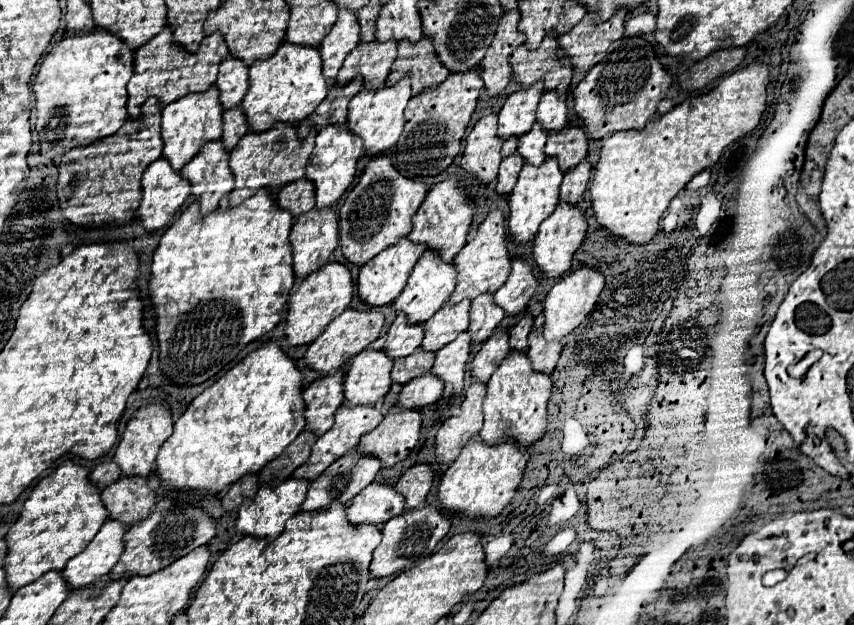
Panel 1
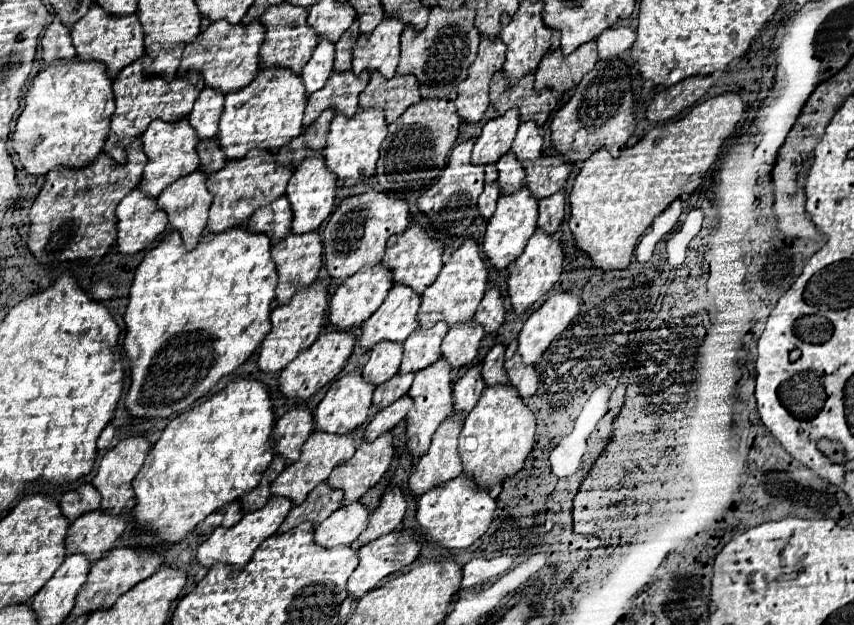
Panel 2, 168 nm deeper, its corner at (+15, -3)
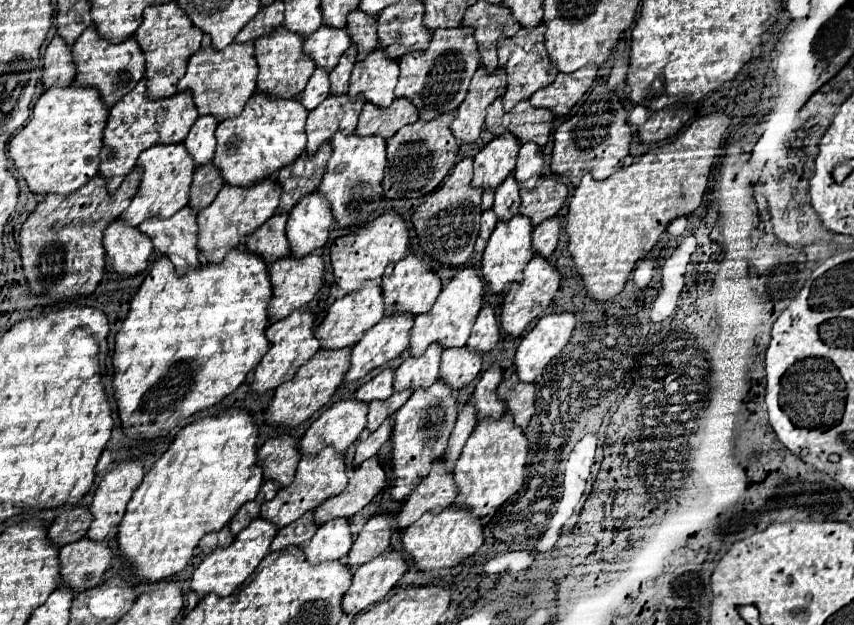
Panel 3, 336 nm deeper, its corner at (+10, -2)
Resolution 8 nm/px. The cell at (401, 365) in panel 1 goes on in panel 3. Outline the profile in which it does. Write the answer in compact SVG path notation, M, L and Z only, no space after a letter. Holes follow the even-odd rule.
M410 388L402 390L402 392L394 392L390 398L386 400L374 400L370 402L370 410L368 410L368 432L374 432L390 414L394 414L408 398L410 398Z

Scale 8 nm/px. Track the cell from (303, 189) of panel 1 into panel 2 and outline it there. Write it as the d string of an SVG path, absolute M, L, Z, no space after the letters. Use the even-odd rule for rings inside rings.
M279 197L275 203L261 207L247 223L249 233L263 233L269 237L271 245L285 239L291 233L291 219L293 211L287 197Z

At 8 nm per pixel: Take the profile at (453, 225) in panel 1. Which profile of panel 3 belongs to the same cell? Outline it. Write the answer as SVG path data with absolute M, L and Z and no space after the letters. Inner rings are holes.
M408 254L396 264L390 264L382 276L382 290L386 298L386 314L390 312L412 312L412 314L424 314L430 310L430 306L436 302L440 294L442 282L438 274L416 254Z

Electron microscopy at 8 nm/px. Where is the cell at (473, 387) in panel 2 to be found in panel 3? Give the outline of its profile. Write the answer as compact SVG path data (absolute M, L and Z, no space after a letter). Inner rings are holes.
M466 402L464 408L458 412L458 420L456 420L456 426L454 426L452 434L450 434L448 448L446 448L446 454L444 454L446 464L448 464L448 470L454 468L454 464L458 460L458 456L460 456L460 452L462 452L468 436L472 434L474 426L478 424L478 414L476 414L474 408L476 406L472 402Z

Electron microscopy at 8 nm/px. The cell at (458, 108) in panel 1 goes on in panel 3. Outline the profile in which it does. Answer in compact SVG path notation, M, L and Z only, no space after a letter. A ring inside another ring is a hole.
M456 110L438 114L432 120L418 120L414 124L402 126L388 140L388 164L384 176L384 196L386 198L404 198L404 196L422 196L438 188L450 168L458 158L458 140L454 138L450 124L456 116Z

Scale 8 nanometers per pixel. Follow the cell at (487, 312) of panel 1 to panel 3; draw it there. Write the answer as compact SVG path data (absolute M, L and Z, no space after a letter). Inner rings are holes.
M468 346L462 348L446 348L440 360L440 378L448 382L452 388L462 388L470 384L482 368L482 354L470 350Z

